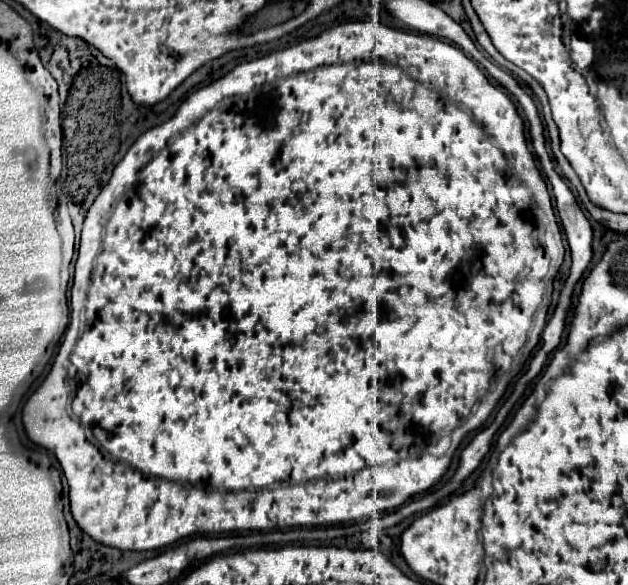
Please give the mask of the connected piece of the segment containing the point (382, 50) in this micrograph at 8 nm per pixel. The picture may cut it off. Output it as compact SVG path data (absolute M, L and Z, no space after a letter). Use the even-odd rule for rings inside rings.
M380 21L334 25L312 39L236 65L222 79L192 93L170 121L142 133L114 167L110 181L88 209L74 265L70 325L50 373L38 387L44 395L40 395L40 403L32 399L32 403L24 405L22 423L32 443L56 455L70 489L70 513L78 527L96 543L120 551L152 551L196 535L332 525L400 507L406 499L428 491L444 477L464 437L484 426L507 386L540 343L553 281L564 261L565 250L547 184L528 151L524 121L510 97L500 87L494 87L458 47L438 37L398 29L388 29L384 35L384 27ZM438 91L444 91L450 99L444 99ZM484 129L496 143L484 135ZM83 312L84 327L78 339L78 317ZM69 356L78 379L76 397L70 406L70 393L65 385ZM69 409L80 423L70 419ZM48 411L60 411L60 423L48 419ZM404 415L410 415L408 429L400 419ZM440 417L450 417L450 425L436 425ZM87 433L100 441L112 459L127 459L130 467L104 461L96 446L86 441Z

